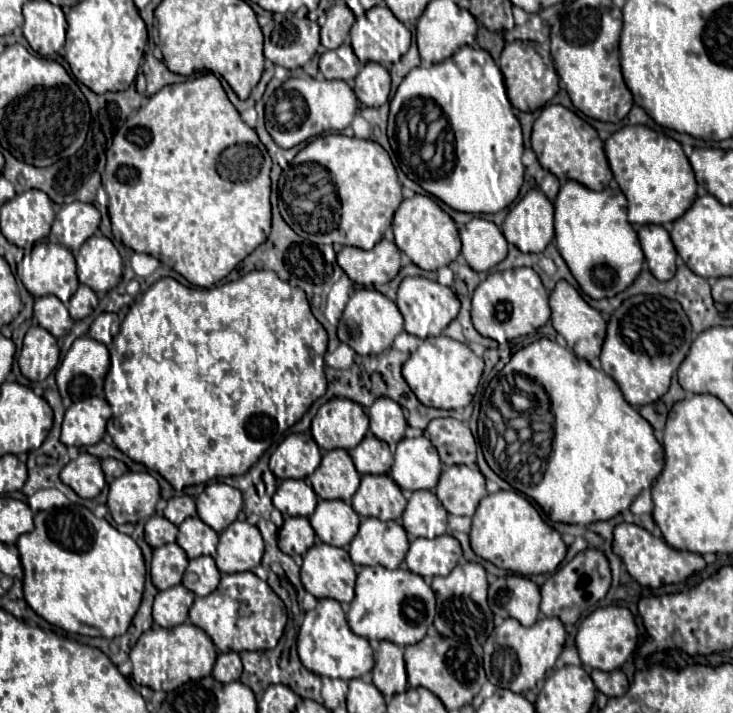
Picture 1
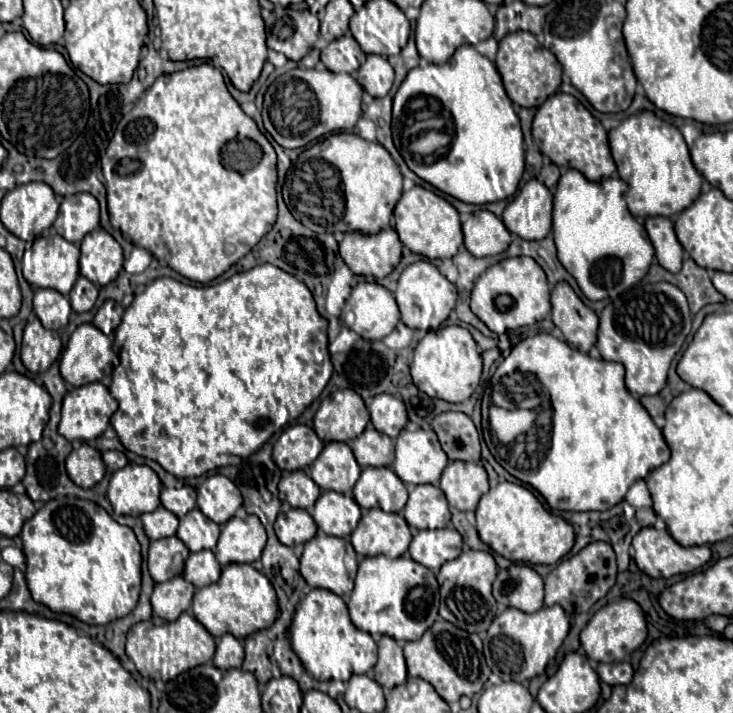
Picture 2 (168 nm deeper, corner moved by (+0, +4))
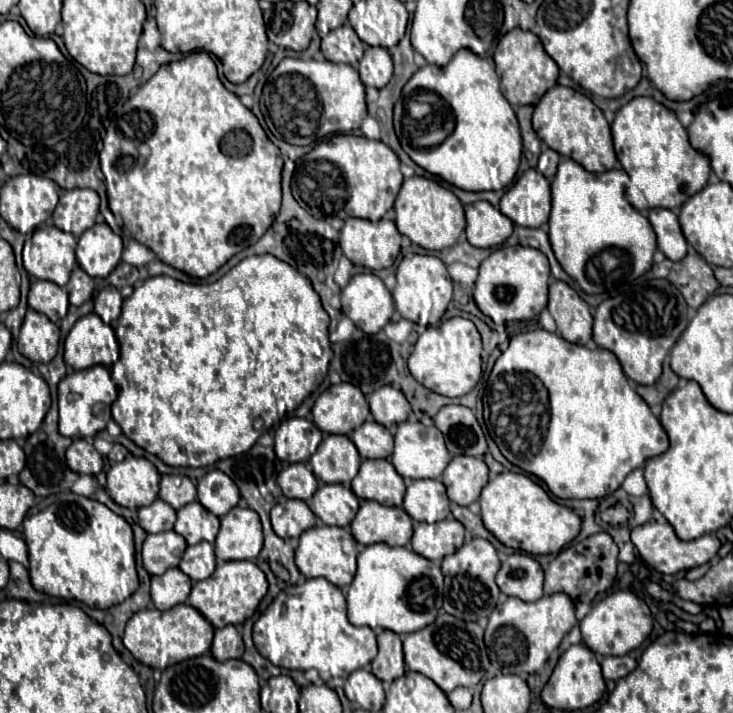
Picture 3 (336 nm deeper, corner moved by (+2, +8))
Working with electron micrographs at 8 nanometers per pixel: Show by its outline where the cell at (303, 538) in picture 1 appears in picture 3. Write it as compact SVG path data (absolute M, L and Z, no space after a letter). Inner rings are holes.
M288 499L284 505L278 503L272 509L272 527L282 539L300 537L306 529L314 527L316 523L318 519L310 511L310 507L298 499Z

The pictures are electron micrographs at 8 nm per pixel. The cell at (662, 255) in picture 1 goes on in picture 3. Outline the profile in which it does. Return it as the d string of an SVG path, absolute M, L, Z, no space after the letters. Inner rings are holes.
M650 209L648 221L658 237L658 249L670 261L680 261L686 255L688 245L680 231L678 217L670 209Z

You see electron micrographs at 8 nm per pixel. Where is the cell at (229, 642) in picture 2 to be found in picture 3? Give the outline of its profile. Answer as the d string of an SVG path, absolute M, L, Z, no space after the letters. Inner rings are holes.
M228 625L228 627L222 627L222 629L214 631L214 643L212 643L210 653L216 661L240 659L242 649L244 649L244 643L242 643L242 637L236 631L236 627Z

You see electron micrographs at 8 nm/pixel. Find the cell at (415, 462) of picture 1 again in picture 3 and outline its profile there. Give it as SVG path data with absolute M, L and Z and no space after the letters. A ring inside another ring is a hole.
M404 421L402 425L398 425L398 431L394 435L394 453L392 453L392 465L394 469L402 475L402 477L408 477L408 479L422 479L422 477L434 477L434 479L440 479L442 471L446 469L448 461L450 461L450 455L448 455L448 449L444 445L444 437L442 433L430 425L422 425L420 421L416 423L408 423Z

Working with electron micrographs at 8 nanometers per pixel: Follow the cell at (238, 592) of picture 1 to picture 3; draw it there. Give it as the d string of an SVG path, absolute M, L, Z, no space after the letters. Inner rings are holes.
M222 561L218 563L212 577L192 585L188 603L198 609L216 629L222 629L226 625L242 625L246 619L250 619L256 613L260 601L266 597L266 593L266 575L254 561Z

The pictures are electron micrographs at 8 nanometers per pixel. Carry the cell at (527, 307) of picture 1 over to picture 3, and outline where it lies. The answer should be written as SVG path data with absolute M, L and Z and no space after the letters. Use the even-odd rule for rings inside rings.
M502 247L490 253L480 265L474 285L474 301L478 309L496 325L508 321L528 321L542 313L548 305L548 277L550 265L544 253L530 247Z

